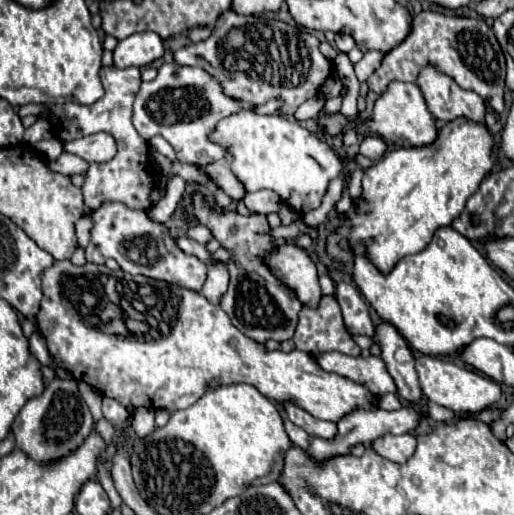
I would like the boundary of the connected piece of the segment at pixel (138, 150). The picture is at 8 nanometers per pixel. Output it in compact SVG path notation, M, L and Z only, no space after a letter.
M102 66L100 68L100 80L104 86L104 96L96 100L90 106L66 102L66 104L54 104L50 106L50 122L56 130L57 137L62 141L90 136L98 132L108 132L116 138L118 154L108 164L92 164L88 168L88 174L84 174L84 206L94 210L100 206L102 200L114 200L122 202L132 210L148 210L150 208L150 192L156 190L156 180L148 174L150 158L148 158L148 142L140 138L132 124L132 102L140 88L140 70L138 68L116 68L116 66Z

